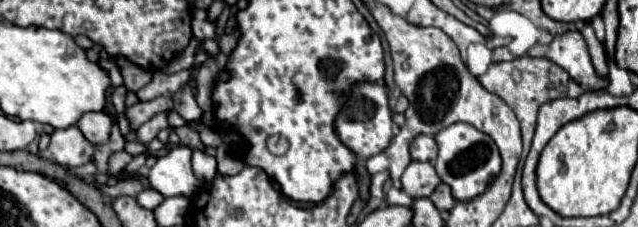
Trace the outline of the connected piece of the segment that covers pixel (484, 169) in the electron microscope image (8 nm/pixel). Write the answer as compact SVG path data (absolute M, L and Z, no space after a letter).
M454 123L450 127L444 127L434 139L438 143L438 157L434 161L436 173L446 185L450 185L456 201L470 201L482 195L500 173L502 159L496 143L490 135L478 131L470 123Z

